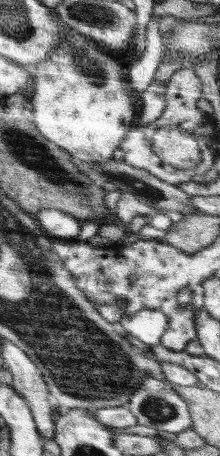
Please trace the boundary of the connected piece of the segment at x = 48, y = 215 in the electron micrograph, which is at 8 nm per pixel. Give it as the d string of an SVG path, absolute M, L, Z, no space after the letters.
M41 209L35 218L53 238L65 241L77 240L82 222L69 213L57 209Z

